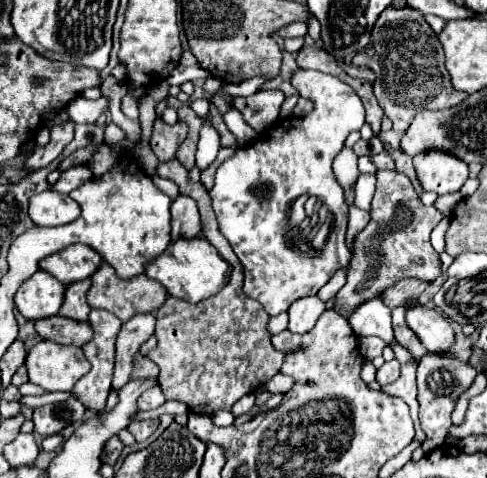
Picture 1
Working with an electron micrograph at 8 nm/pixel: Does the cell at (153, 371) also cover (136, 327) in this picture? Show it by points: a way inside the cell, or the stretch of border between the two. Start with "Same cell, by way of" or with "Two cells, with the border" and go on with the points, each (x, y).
Two cells, with the border (131, 379), (131, 374), (133, 371), (133, 358), (135, 354), (138, 352)

